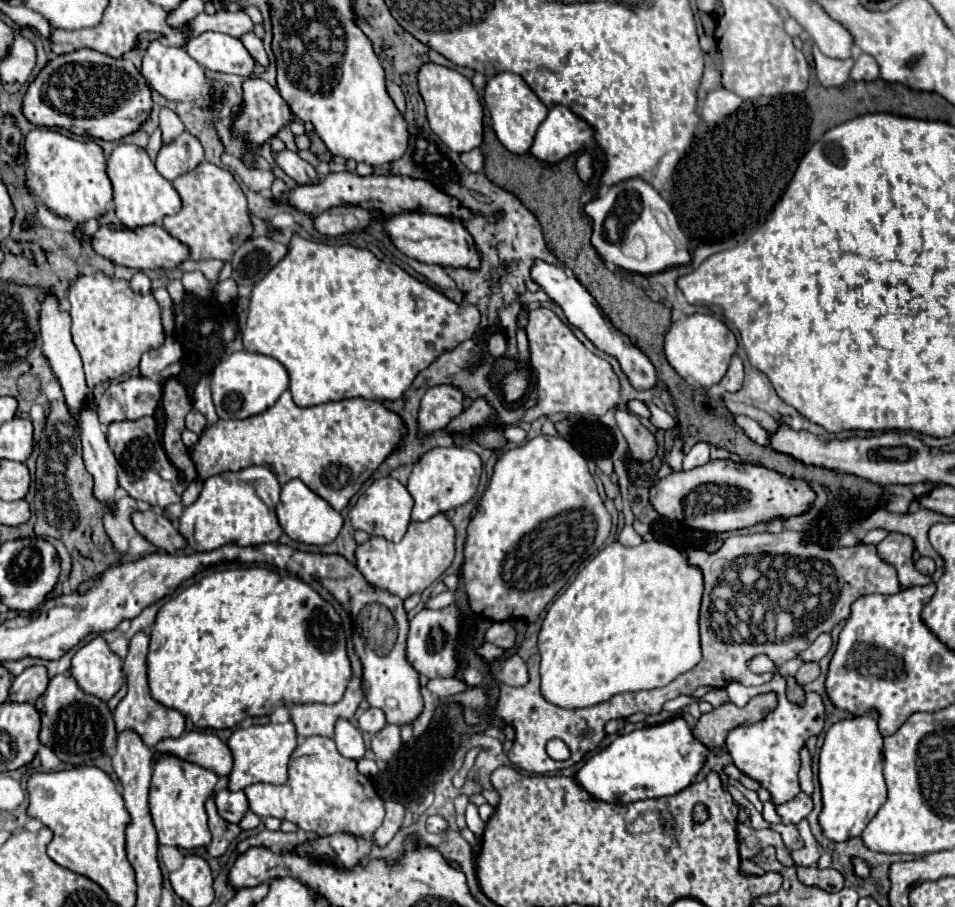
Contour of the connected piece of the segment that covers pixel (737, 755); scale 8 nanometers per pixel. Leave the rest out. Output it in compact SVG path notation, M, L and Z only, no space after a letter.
M772 671L773 680L758 687L745 687L739 682L731 682L725 687L729 700L739 707L743 707L754 695L758 693L775 692L777 694L777 708L769 712L761 722L751 726L739 726L733 728L727 736L727 750L733 758L733 764L749 778L757 780L763 788L771 794L771 804L779 806L789 800L793 800L801 788L799 788L799 750L805 744L809 736L815 736L823 730L825 722L825 708L819 698L819 694L809 692L805 698L805 706L795 706L785 696L785 678L779 671Z

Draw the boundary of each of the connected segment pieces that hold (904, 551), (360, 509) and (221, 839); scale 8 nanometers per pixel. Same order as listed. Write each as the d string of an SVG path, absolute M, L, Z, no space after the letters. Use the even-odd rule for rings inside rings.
M889 534L881 544L877 544L877 552L879 552L881 560L895 566L903 588L925 586L927 582L931 582L929 576L923 576L921 572L917 572L915 560L913 560L913 550L915 550L913 538L903 536L903 534Z
M385 476L385 478L375 480L359 496L357 504L349 512L349 518L351 518L351 524L353 524L355 530L363 530L369 536L383 536L391 542L399 542L403 538L403 534L407 532L411 508L413 508L413 498L407 492L407 488L399 480L395 480L391 476Z
M213 798L207 800L207 814L209 814L209 830L211 830L211 836L213 836L213 842L211 846L207 848L207 852L213 856L213 858L219 858L225 854L227 846L231 844L231 840L235 840L239 834L241 834L241 828L239 826L233 826L233 824L227 824L219 814L217 814L217 808L215 808L215 802Z

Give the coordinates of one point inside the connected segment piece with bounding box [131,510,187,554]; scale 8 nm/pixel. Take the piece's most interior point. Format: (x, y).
(157, 529)

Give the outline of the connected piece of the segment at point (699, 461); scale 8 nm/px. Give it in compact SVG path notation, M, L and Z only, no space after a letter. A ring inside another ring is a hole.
M699 442L693 446L693 450L689 450L689 454L685 456L683 460L683 470L691 470L695 466L703 466L707 464L711 458L709 458L709 444L705 442Z

